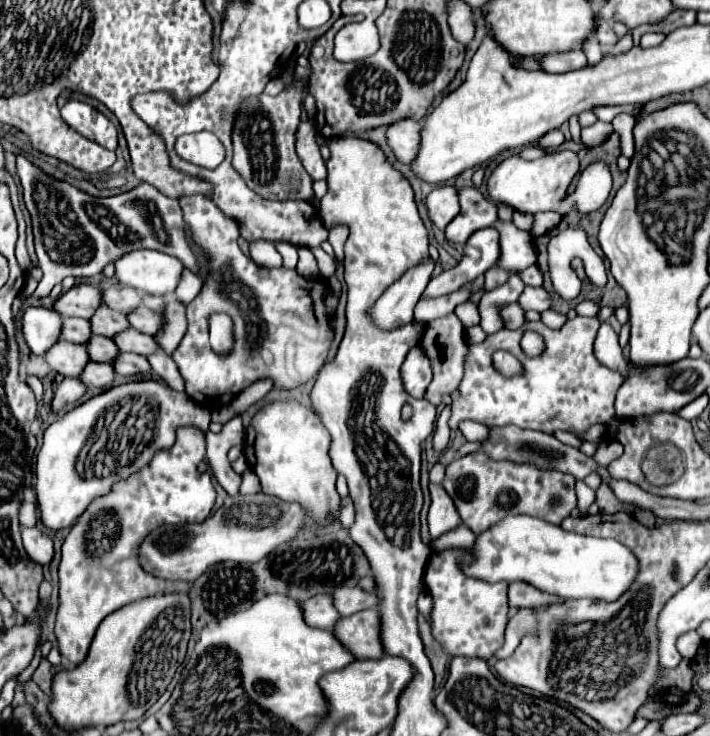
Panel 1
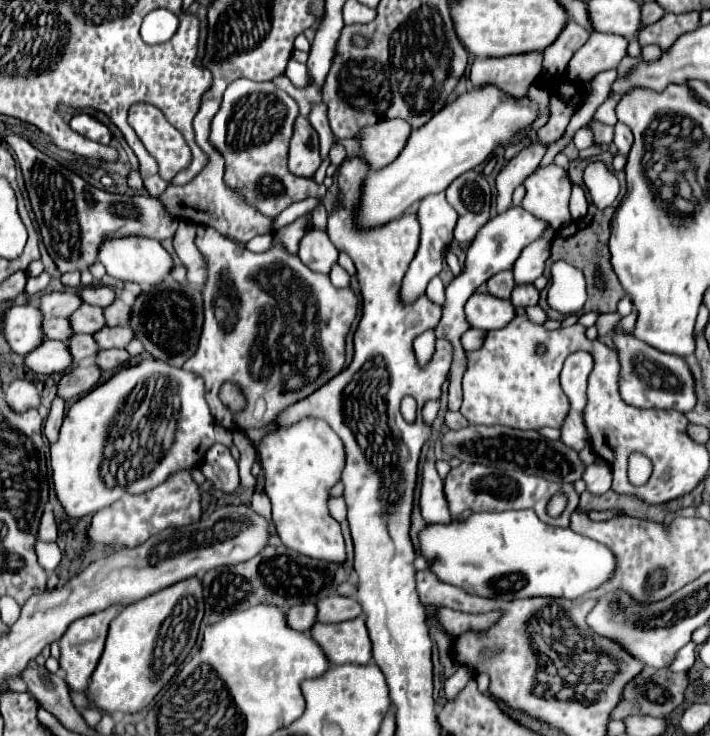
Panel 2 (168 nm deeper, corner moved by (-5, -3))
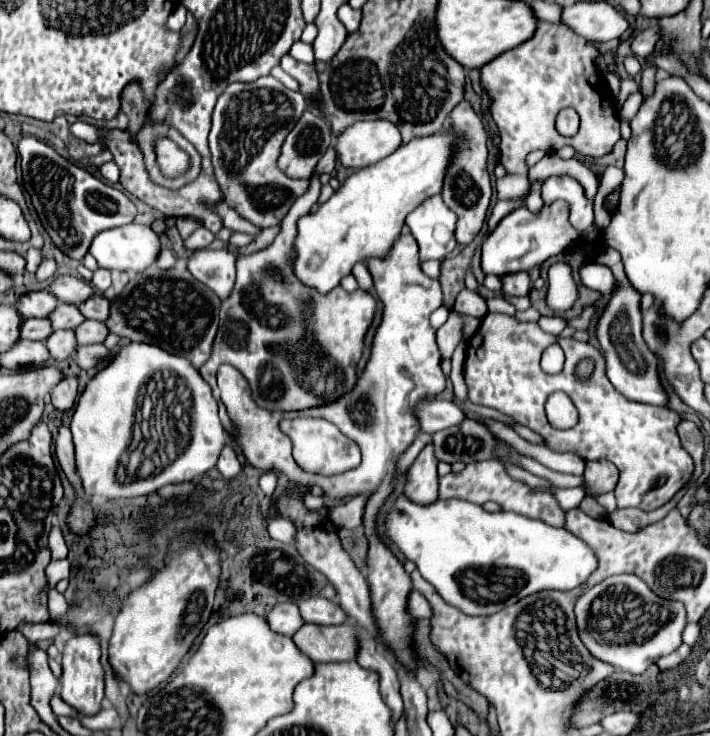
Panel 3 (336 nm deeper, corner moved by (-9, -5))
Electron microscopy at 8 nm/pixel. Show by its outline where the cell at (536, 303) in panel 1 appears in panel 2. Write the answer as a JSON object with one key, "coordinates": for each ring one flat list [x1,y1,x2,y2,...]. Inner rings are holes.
{"coordinates":[[521,285,515,287,511,293,511,301,515,307,529,307,539,305,539,291,533,285]]}

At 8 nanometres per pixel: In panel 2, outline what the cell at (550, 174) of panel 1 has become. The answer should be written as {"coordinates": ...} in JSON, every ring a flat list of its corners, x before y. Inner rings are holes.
{"coordinates":[[555,163,547,167,537,167,523,181,523,187,523,209,539,219,545,219,553,229,559,229,571,221,569,197,573,183,563,167]]}

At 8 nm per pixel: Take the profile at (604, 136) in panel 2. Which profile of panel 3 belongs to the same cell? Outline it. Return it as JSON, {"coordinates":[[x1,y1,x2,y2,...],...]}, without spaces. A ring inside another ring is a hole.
{"coordinates":[[537,21,535,35,527,43,505,51,481,67,481,83,491,91,491,117,501,135,501,163,507,169,505,177,496,181,497,199,521,201,527,195,530,184,525,159,535,149,551,155,571,145,579,155,595,159,607,155,621,139,615,99,601,85,597,57,599,49,591,41,579,39,563,25],[565,107,573,107,581,115,579,133,573,137,561,137,555,129,555,117]]}

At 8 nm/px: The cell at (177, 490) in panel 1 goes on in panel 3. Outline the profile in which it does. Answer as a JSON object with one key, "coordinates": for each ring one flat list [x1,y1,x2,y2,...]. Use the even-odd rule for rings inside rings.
{"coordinates":[[79,633,73,635,63,649,63,677,61,677,61,699,73,707,79,715,97,715,101,711,101,701,105,693,105,683,103,683,103,667,99,663,101,649,99,649,99,639,91,633]]}

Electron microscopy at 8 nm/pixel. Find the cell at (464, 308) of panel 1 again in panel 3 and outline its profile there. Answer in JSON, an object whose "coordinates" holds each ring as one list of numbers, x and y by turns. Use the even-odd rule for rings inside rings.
{"coordinates":[[463,289,455,303,453,303,453,309,457,313,463,313,463,315,471,315,471,317,485,317,487,315,487,305,485,305,485,299,475,293,475,291,469,291,469,289]]}

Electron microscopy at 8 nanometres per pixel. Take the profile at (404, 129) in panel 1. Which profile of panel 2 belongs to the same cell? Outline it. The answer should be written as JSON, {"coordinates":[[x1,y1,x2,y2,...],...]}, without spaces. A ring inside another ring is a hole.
{"coordinates":[[387,119,379,121,379,125,367,127,359,137,363,159,373,171,387,167,405,149,409,135,411,125,405,119]]}

